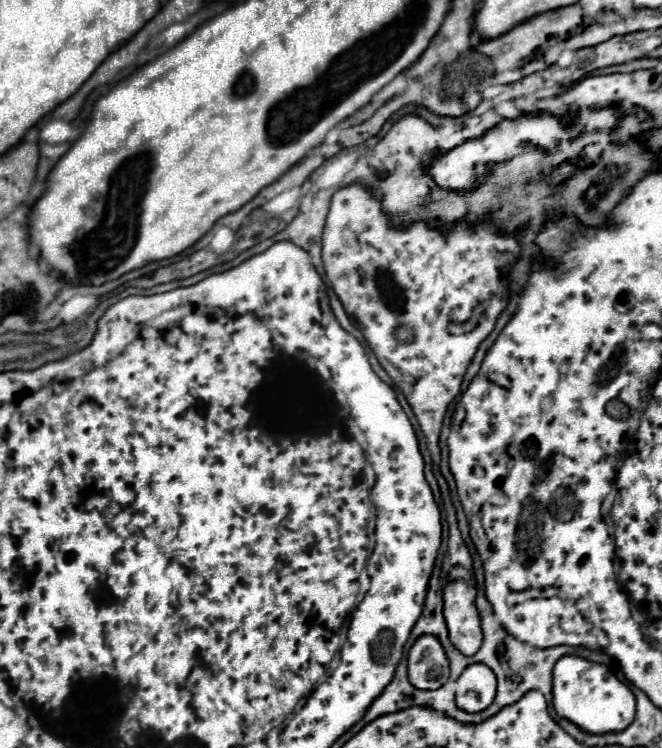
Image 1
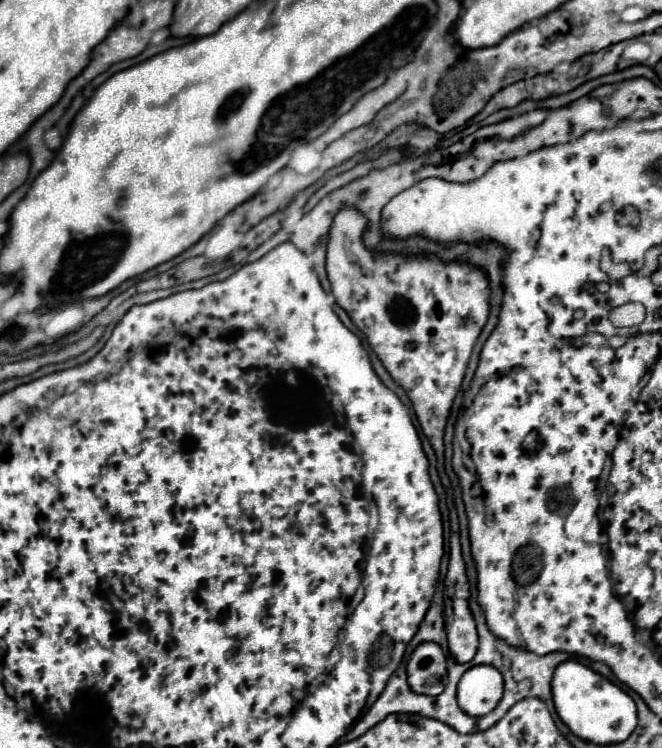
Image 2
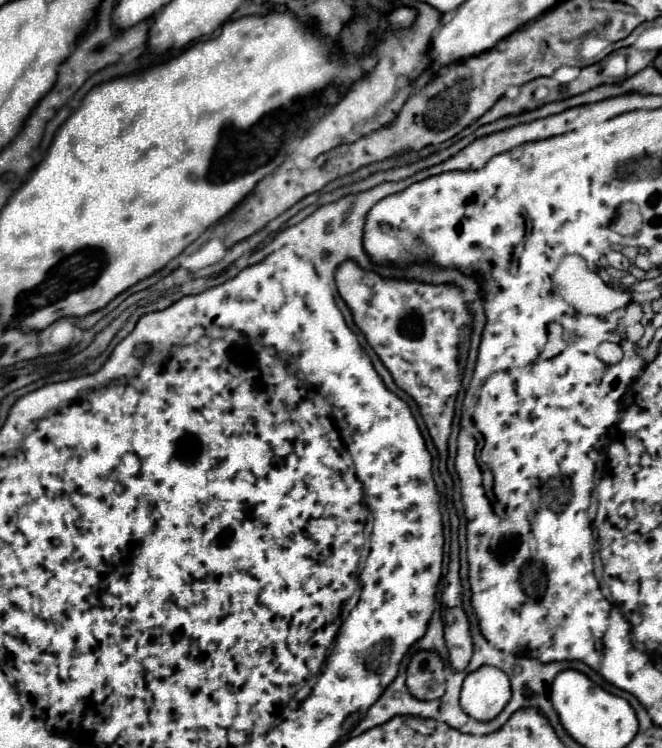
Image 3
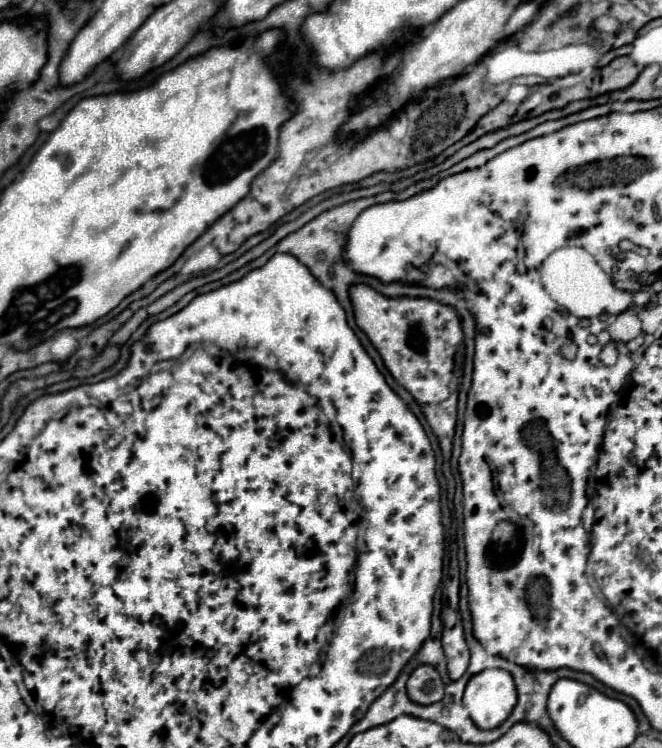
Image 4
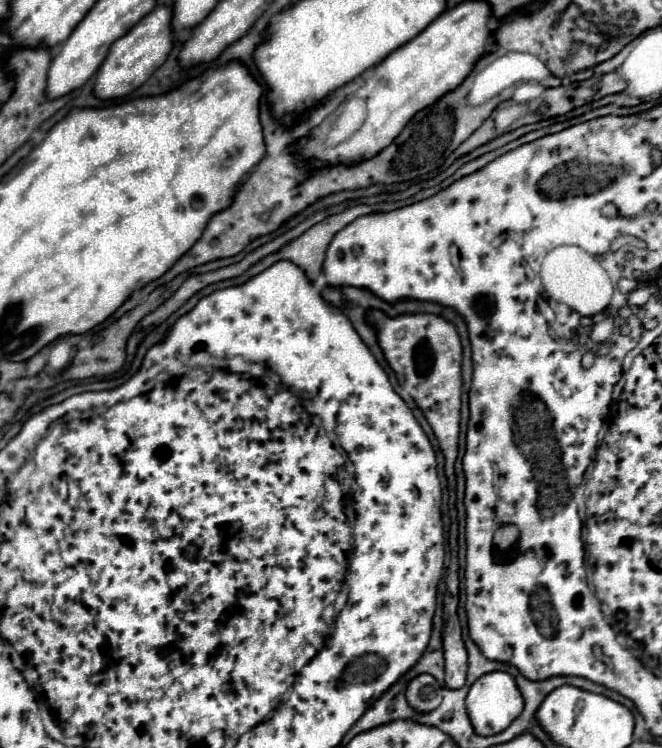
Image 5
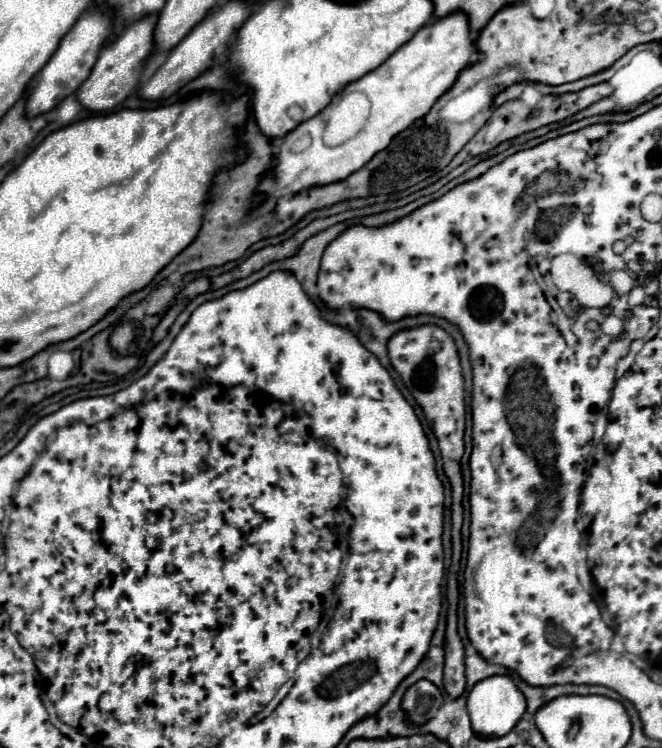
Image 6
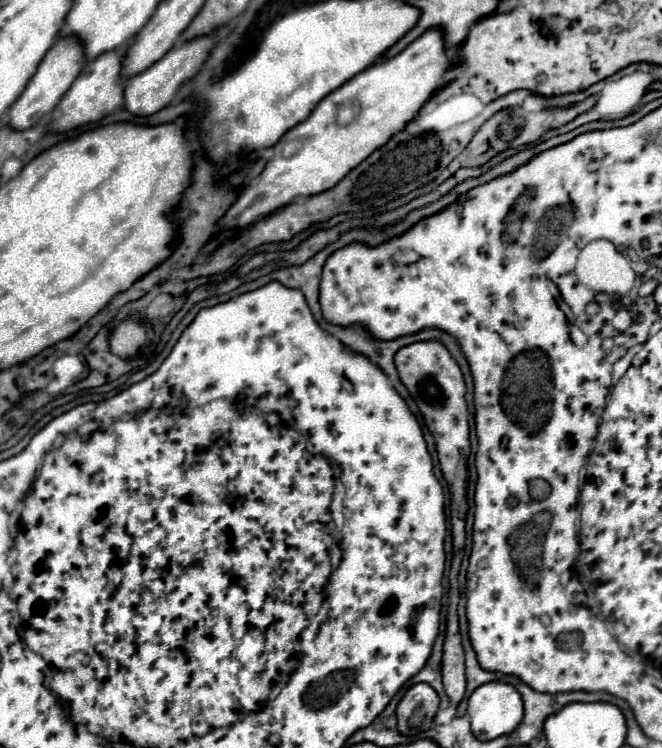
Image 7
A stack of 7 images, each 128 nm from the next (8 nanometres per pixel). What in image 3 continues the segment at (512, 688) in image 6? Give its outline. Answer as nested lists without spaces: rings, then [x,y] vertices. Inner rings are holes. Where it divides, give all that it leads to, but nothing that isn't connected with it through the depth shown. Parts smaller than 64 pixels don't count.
[[[492,666],[470,672],[462,684],[460,706],[474,720],[488,722],[496,718],[510,700],[508,676]]]

